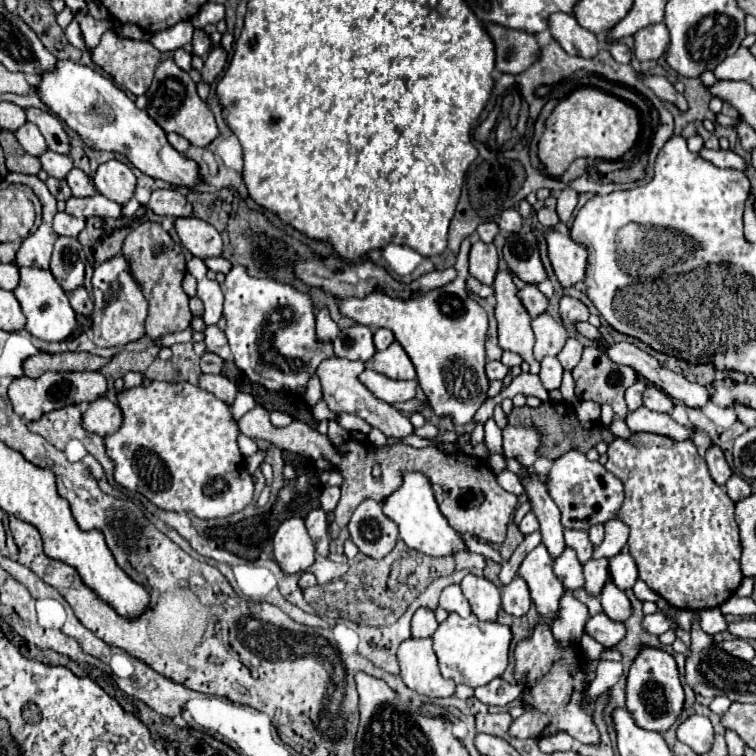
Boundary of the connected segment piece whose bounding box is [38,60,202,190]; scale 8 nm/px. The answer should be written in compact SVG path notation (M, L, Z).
M70 60L58 62L54 72L42 74L38 96L86 142L86 146L124 154L140 172L148 174L150 178L164 180L176 188L194 190L202 182L198 164L176 152L166 140L166 132L148 116L148 112L138 110L136 104L112 80L96 70Z

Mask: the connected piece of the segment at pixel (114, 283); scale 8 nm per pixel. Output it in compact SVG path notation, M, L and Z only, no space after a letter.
M124 256L110 258L100 264L92 276L92 296L94 296L94 312L92 312L92 330L96 346L124 346L128 342L136 342L144 336L144 320L148 302L142 296L138 284L132 280L128 272L128 262Z

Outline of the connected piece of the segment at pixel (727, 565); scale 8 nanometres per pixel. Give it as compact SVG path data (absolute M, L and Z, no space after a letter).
M634 432L628 440L614 438L608 444L608 462L606 470L622 480L626 490L626 500L618 512L630 528L628 548L638 564L640 580L644 580L652 590L656 590L668 604L682 610L706 610L722 606L740 586L740 532L734 520L734 504L728 500L728 494L718 486L710 474L704 458L698 454L698 448L692 440L676 442L662 434L652 432Z

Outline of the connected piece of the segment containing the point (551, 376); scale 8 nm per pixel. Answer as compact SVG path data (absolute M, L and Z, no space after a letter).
M546 356L542 362L542 370L540 370L540 380L544 384L546 390L556 390L560 388L560 380L562 380L562 366L558 362L556 356Z

